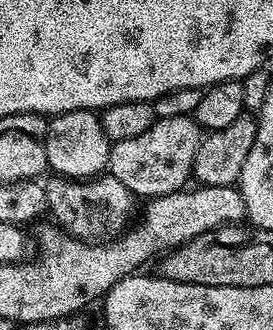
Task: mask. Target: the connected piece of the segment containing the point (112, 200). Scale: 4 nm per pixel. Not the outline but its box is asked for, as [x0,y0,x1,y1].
[45,173,135,243]

